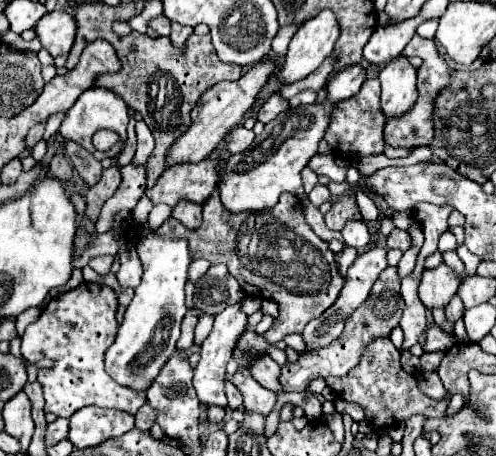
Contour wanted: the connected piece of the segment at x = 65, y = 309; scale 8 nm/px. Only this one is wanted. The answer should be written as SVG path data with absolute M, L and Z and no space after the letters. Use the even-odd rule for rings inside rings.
M83 282L77 288L53 298L45 310L41 312L39 320L35 324L29 324L25 334L21 336L21 354L29 362L39 362L43 358L53 360L53 368L41 368L37 374L37 382L43 386L45 396L45 412L53 412L55 416L69 418L77 410L85 406L103 406L103 408L117 408L125 410L129 414L135 414L137 408L145 400L143 394L135 394L133 390L127 390L125 386L119 386L103 368L103 354L111 346L117 334L117 292L109 286L95 284L95 282Z

